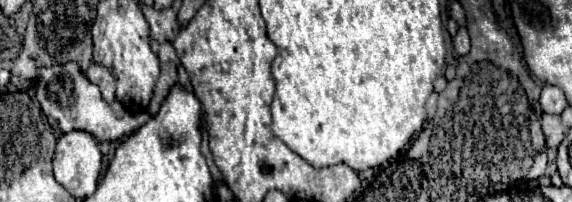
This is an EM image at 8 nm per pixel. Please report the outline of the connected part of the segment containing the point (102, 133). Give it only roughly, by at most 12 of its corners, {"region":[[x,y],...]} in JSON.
{"region":[[74,62],[40,68],[36,100],[54,130],[114,142],[150,118],[116,118]]}

